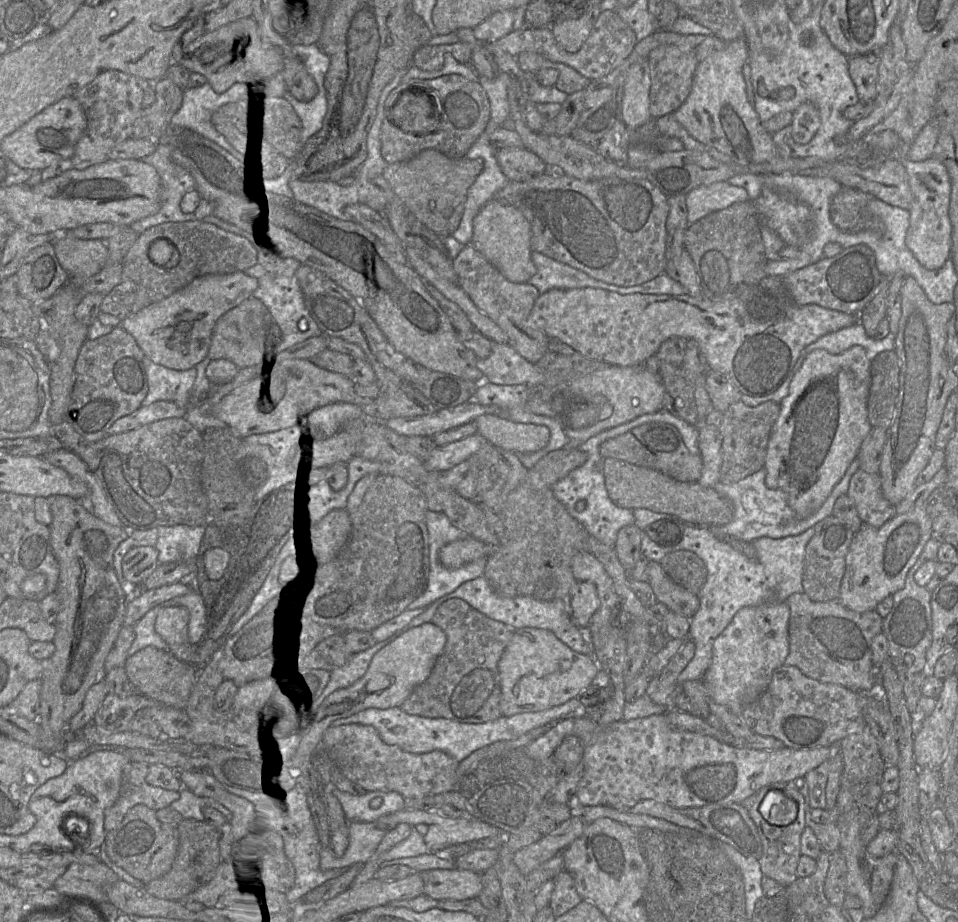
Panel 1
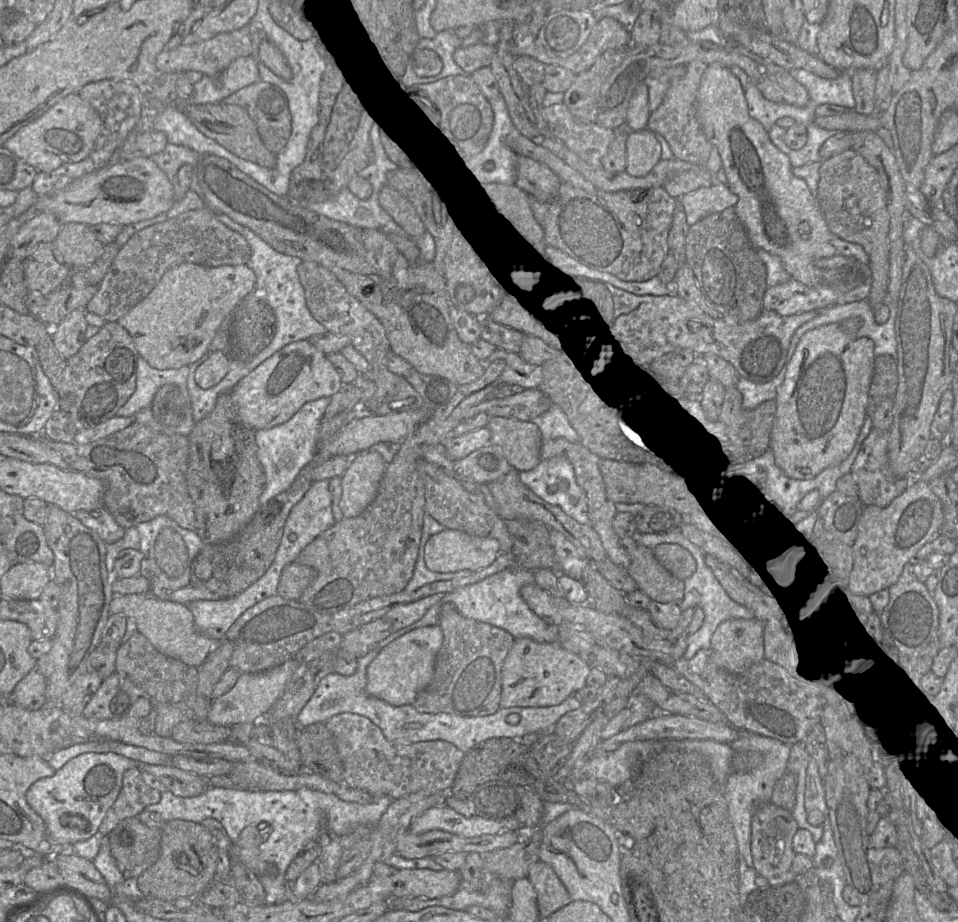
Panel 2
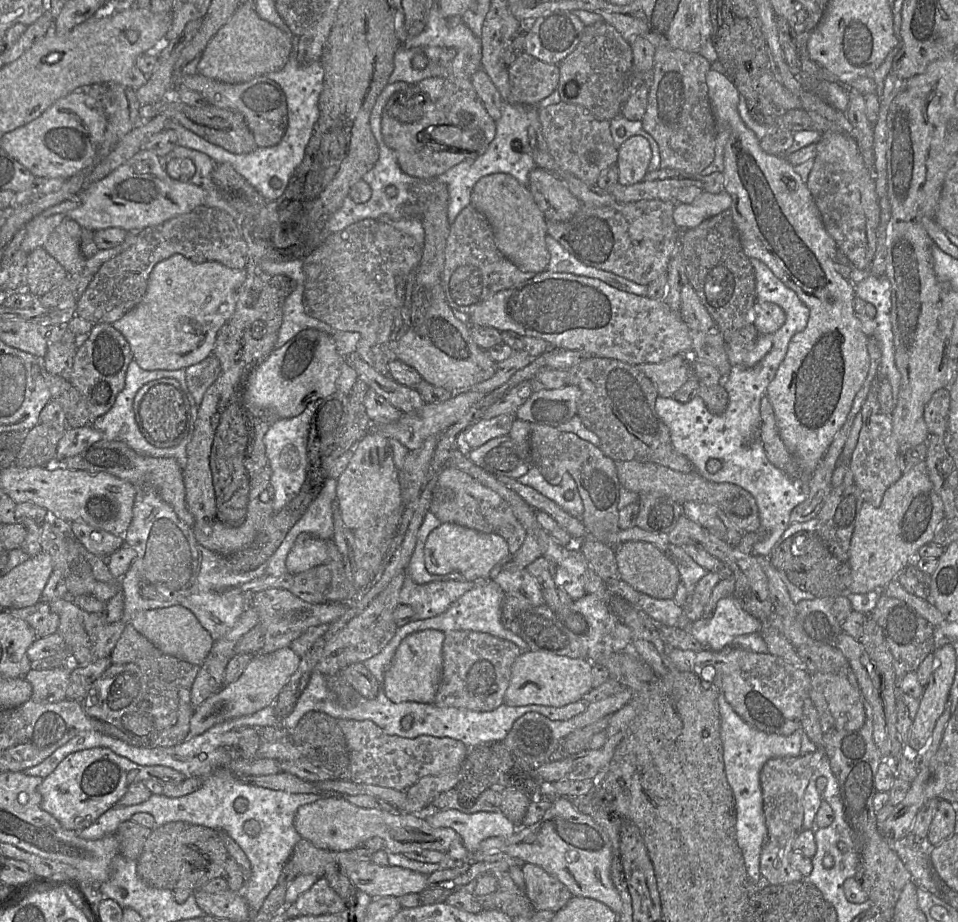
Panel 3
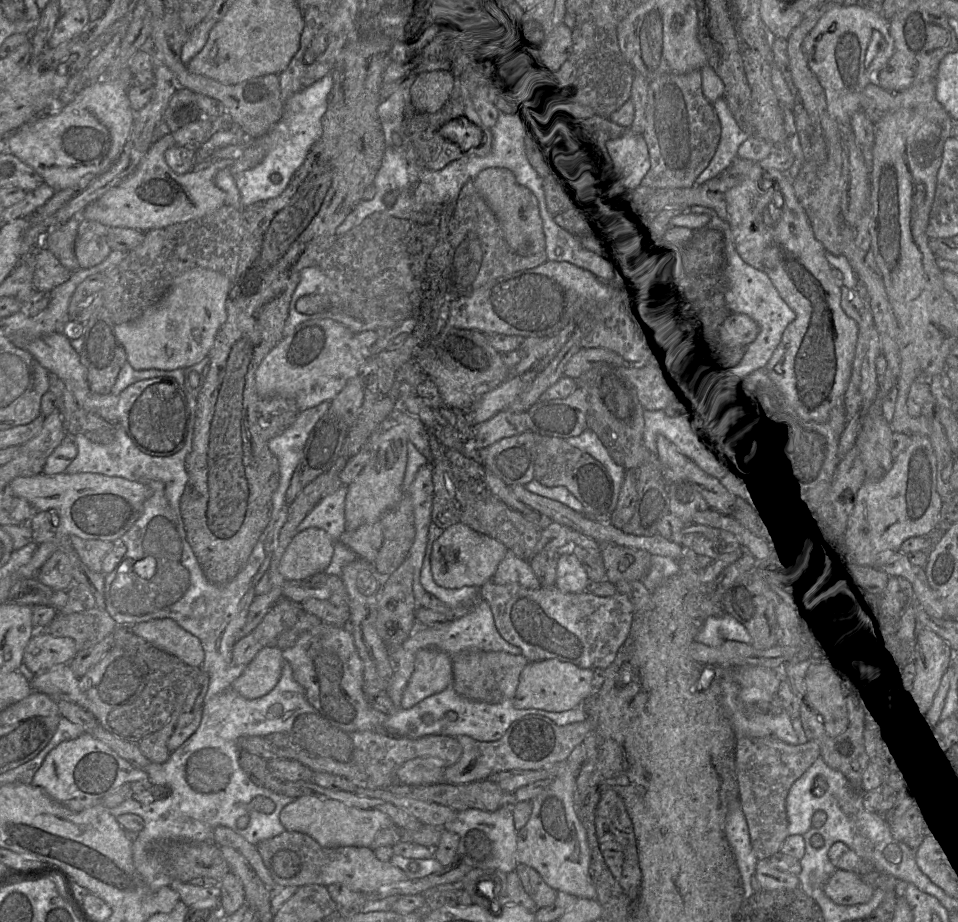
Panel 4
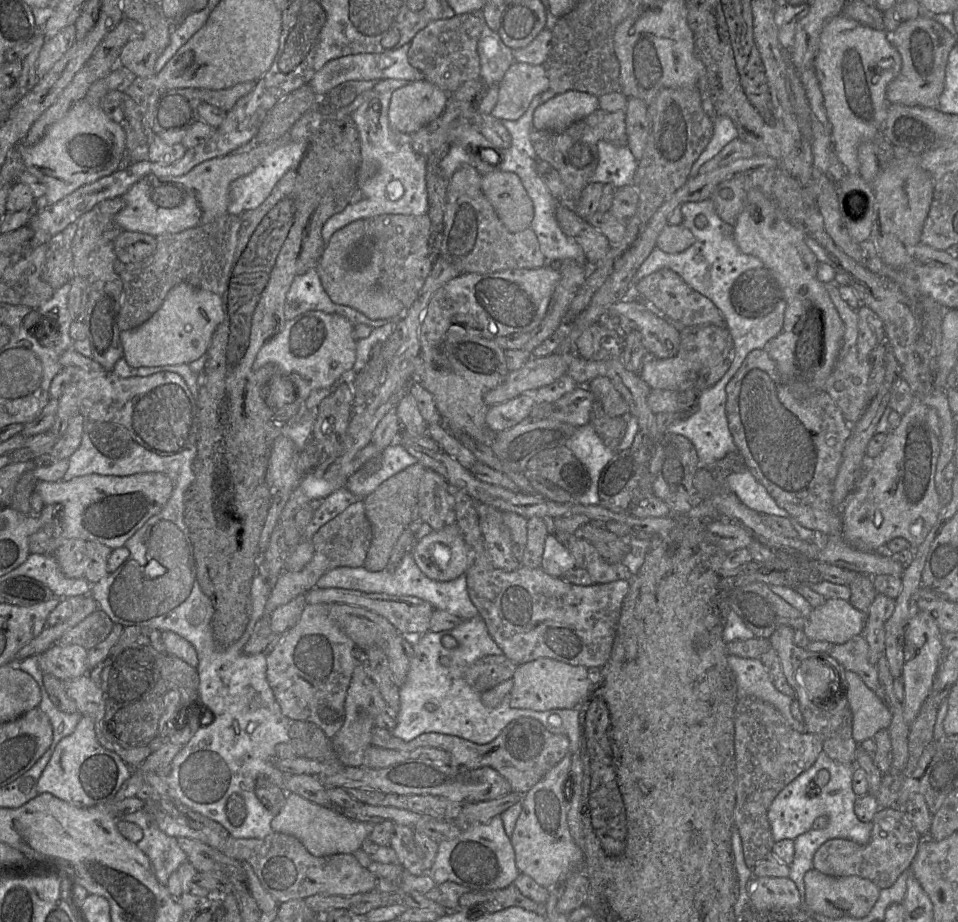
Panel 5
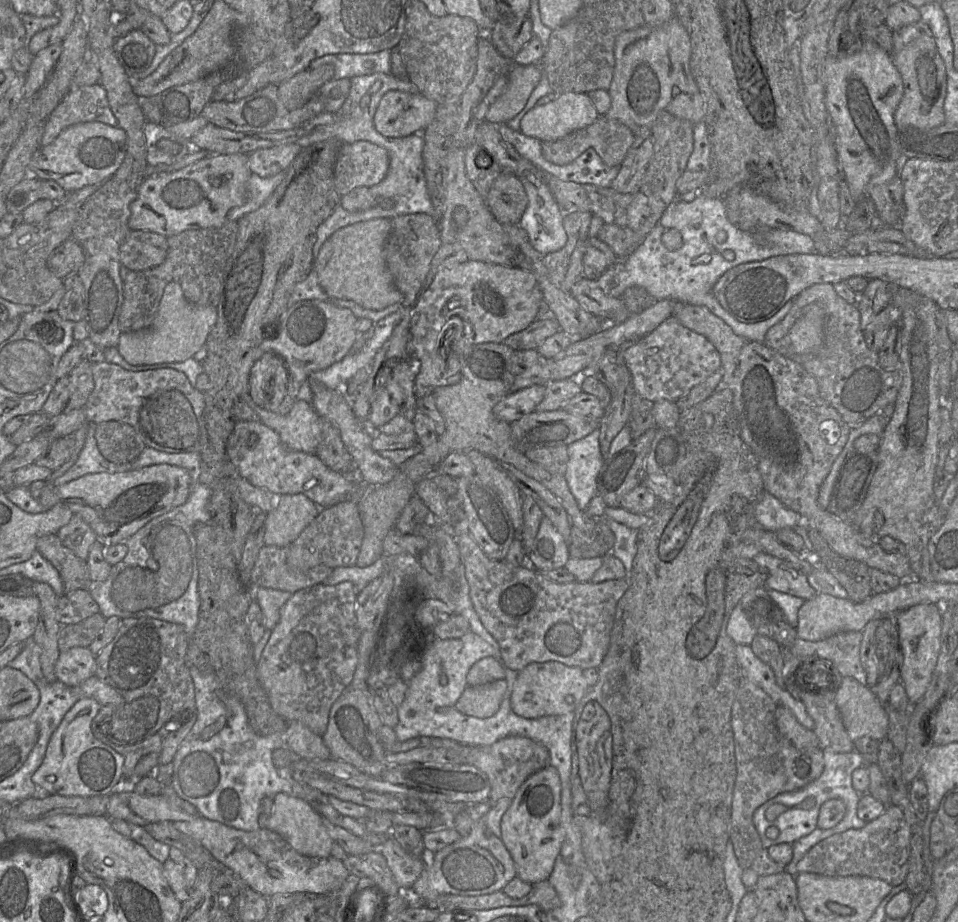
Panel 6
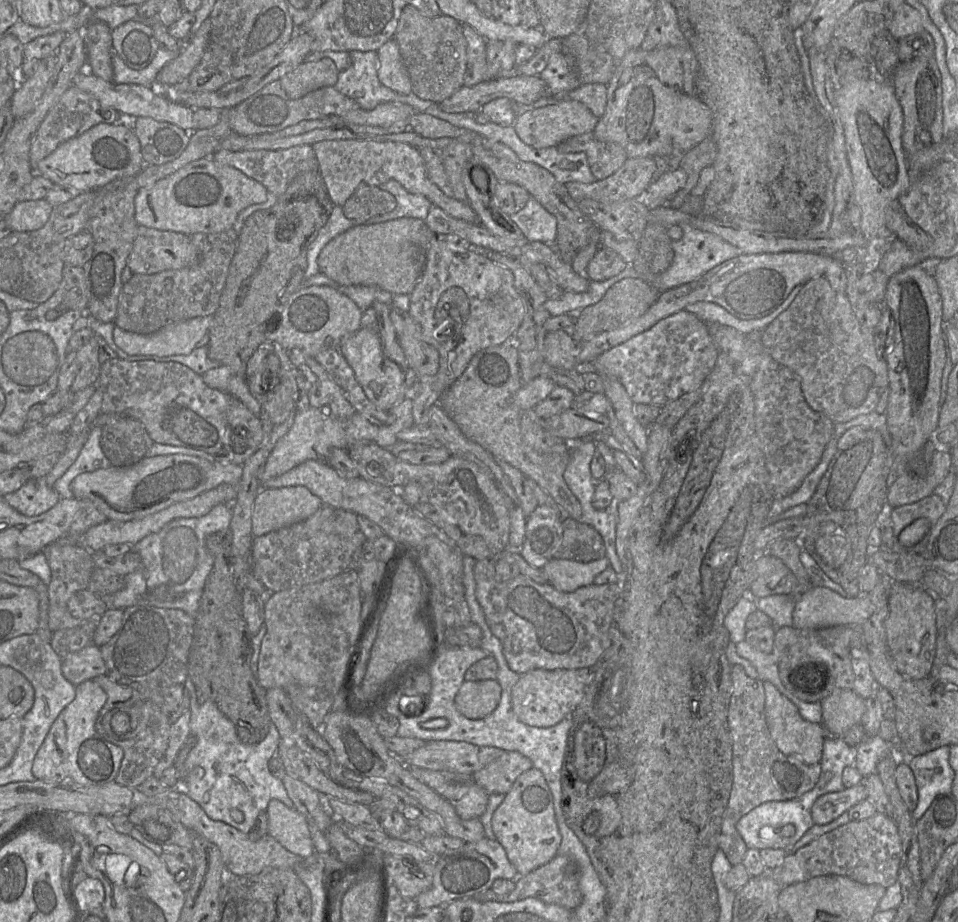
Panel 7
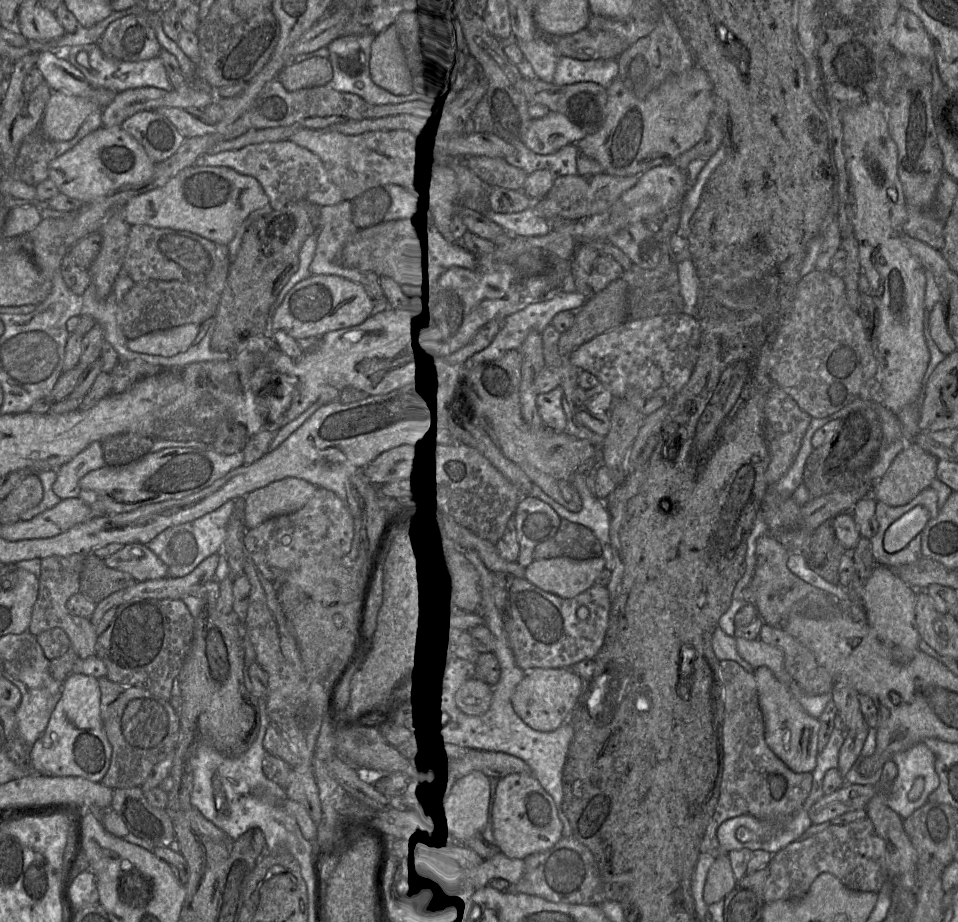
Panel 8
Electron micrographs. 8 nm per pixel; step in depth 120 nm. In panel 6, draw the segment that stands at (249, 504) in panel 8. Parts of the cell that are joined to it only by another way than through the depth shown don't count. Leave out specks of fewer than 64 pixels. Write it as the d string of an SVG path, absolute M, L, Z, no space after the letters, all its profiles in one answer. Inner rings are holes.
M304 494L278 496L274 509L266 514L265 544L288 547L317 517L319 509Z

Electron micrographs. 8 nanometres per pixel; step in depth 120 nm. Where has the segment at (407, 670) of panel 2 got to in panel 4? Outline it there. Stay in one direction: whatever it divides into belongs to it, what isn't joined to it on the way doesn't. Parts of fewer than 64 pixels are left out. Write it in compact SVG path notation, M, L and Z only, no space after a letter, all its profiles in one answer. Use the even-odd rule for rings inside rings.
M424 648L415 655L413 672L404 688L399 703L392 700L393 706L408 709L417 701L445 690L452 684L452 660L451 656L435 648Z

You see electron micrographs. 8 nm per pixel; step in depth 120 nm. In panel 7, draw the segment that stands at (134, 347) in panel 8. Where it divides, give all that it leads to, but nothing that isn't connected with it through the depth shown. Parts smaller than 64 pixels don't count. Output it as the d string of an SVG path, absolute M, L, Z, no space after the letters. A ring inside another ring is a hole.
M214 315L195 317L169 324L152 334L137 334L116 326L113 339L128 355L189 355L208 334L213 320Z

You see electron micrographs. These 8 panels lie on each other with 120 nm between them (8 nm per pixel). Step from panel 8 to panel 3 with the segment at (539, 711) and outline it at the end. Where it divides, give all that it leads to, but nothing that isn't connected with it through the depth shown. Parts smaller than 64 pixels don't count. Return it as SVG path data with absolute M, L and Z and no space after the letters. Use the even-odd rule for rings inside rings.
M524 652L514 662L505 704L511 707L540 705L564 707L582 701L593 689L593 664L584 659L574 659L544 652Z

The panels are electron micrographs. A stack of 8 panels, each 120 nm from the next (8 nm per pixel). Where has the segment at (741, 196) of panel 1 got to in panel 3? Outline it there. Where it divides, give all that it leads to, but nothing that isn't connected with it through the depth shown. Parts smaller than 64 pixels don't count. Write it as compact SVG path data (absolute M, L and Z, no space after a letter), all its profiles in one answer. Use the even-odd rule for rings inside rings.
M726 190L717 194L702 191L691 203L676 203L673 219L680 230L694 228L706 219L729 210L731 203L731 196Z

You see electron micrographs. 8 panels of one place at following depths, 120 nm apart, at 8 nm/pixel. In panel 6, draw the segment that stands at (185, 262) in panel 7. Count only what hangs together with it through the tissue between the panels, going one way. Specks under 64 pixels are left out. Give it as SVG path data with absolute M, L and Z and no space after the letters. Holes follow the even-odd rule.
M130 231L119 248L121 264L131 271L143 271L162 264L167 252L167 238L149 231Z

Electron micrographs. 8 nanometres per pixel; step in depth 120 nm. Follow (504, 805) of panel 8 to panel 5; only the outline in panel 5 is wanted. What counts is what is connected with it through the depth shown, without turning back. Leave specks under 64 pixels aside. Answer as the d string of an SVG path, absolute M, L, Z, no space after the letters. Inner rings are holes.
M568 753L525 793L522 812L511 836L519 872L548 889L555 888L574 868L584 862L584 851L574 842L568 827L570 783L574 777L572 755Z

